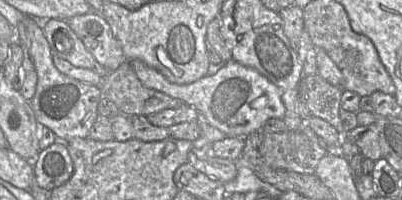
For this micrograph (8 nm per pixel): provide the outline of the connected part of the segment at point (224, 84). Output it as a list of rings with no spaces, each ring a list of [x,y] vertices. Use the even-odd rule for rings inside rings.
[[[233,59],[225,62],[214,75],[206,75],[189,84],[172,83],[158,70],[140,60],[126,62],[130,62],[144,86],[180,99],[195,108],[211,126],[228,137],[246,137],[253,131],[262,129],[263,124],[270,118],[283,119],[286,112],[278,87],[255,69]]]

